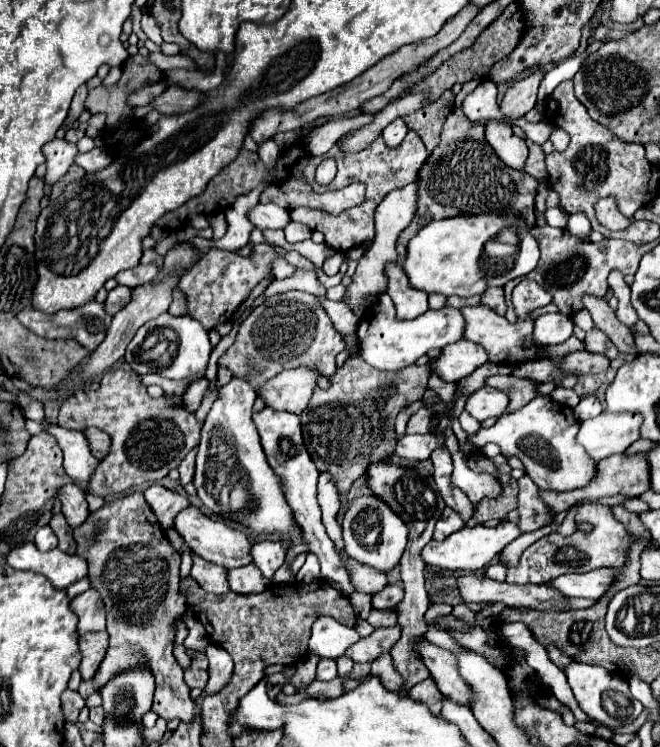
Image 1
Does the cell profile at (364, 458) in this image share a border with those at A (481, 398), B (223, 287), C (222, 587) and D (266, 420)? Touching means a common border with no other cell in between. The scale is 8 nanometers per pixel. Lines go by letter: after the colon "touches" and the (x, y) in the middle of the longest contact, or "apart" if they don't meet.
A: apart
B: apart
C: apart
D: touches (305, 445)

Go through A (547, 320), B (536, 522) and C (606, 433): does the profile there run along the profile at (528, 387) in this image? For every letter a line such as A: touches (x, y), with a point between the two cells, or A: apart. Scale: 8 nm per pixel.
A: apart
B: apart
C: apart

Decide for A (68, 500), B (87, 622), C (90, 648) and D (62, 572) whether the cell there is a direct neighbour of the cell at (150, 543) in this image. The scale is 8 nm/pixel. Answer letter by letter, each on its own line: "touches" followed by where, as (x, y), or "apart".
A: touches (83, 522)
B: touches (103, 603)
C: touches (105, 653)
D: touches (85, 559)

